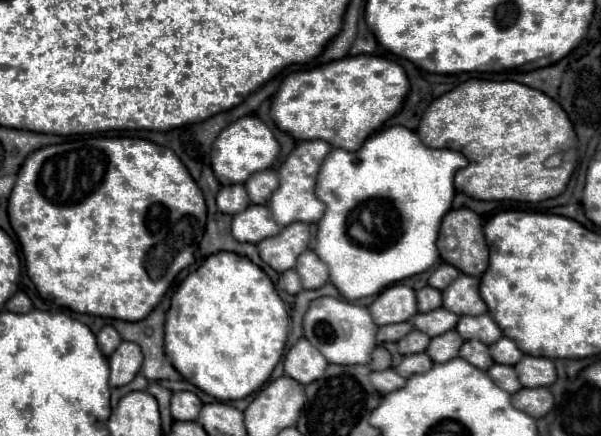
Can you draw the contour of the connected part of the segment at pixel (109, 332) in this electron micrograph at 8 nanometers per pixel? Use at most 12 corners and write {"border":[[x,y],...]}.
{"border":[[105,325],[97,333],[103,355],[109,355],[121,343],[115,327]]}

